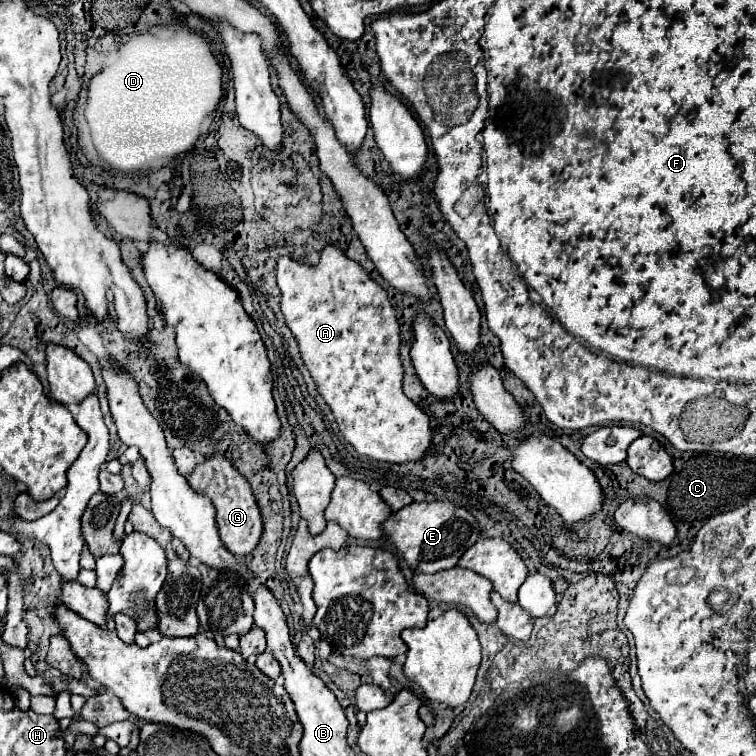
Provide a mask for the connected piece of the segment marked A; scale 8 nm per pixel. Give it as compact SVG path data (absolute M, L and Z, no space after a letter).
M327 245L319 253L315 265L305 265L291 257L277 257L277 285L281 289L281 311L285 323L299 343L301 359L309 369L319 395L333 411L341 435L359 455L377 461L421 461L433 445L433 429L427 427L429 415L403 393L405 371L399 355L401 329L385 289L379 287L357 261L349 259L333 245Z

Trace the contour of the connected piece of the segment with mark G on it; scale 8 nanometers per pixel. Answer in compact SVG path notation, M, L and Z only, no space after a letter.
M211 457L207 459L203 465L195 467L195 471L189 477L189 485L209 497L215 505L215 521L217 521L217 529L219 529L219 537L223 541L223 545L235 555L235 557L245 557L247 553L251 553L261 537L263 531L263 523L261 523L261 515L259 515L259 507L255 503L255 497L251 493L251 487L247 483L247 479L243 475L239 475L231 461L227 461L225 457Z

